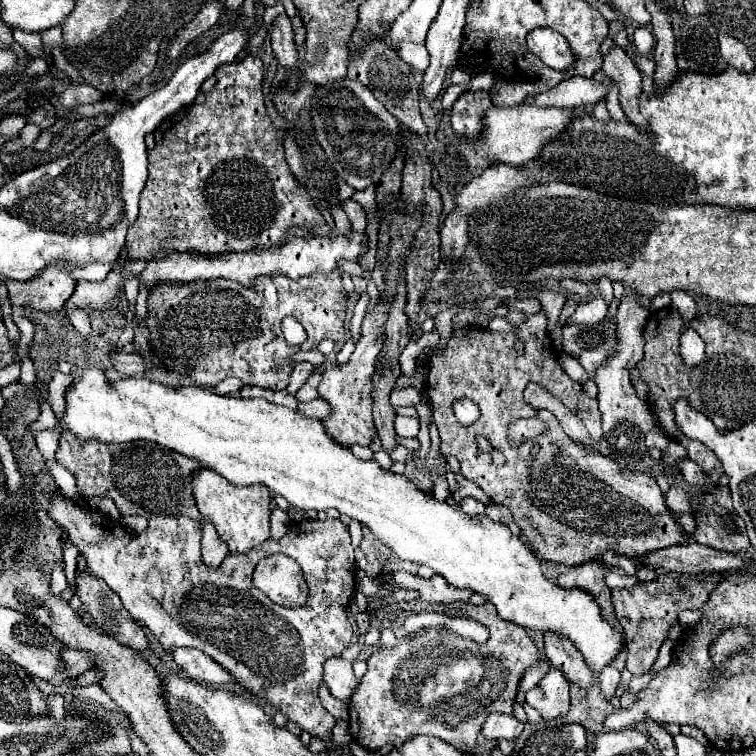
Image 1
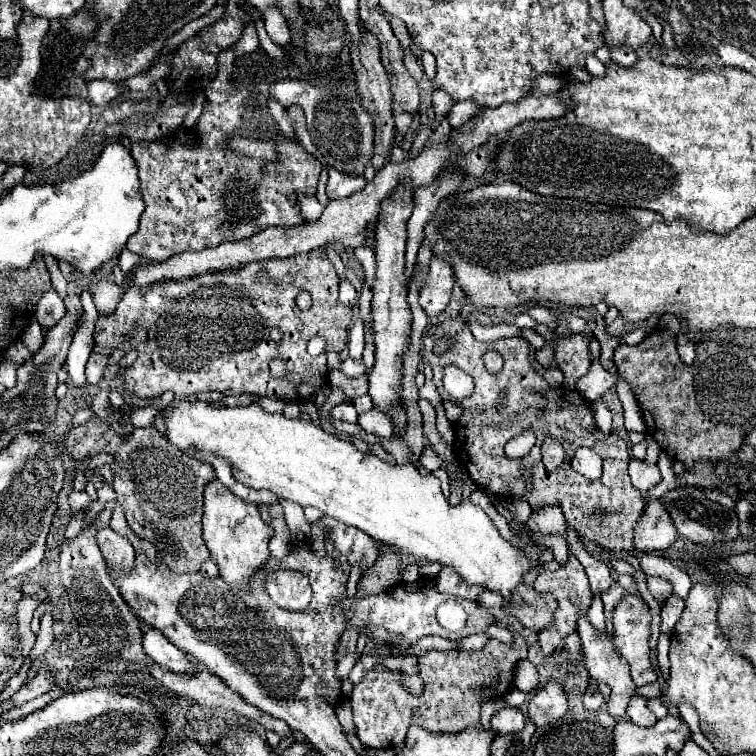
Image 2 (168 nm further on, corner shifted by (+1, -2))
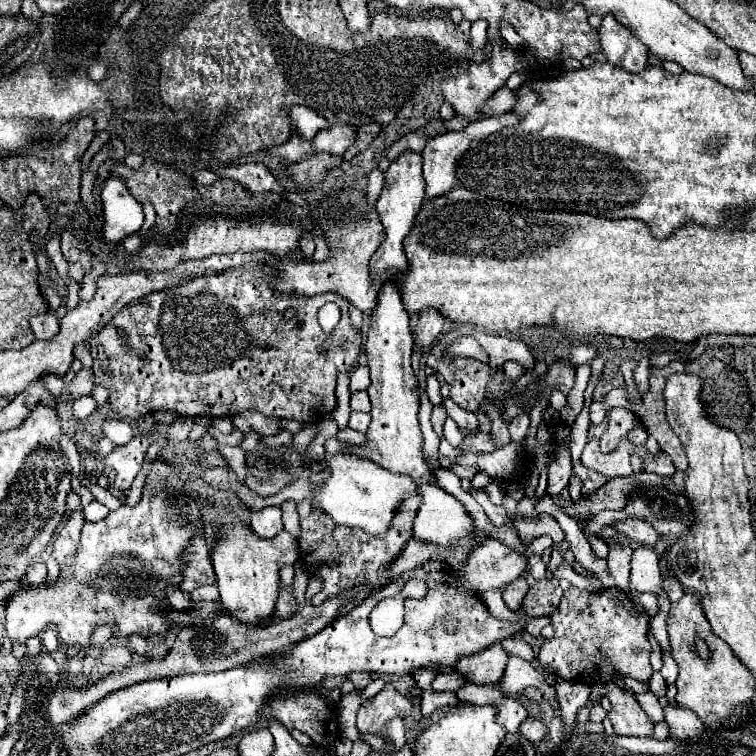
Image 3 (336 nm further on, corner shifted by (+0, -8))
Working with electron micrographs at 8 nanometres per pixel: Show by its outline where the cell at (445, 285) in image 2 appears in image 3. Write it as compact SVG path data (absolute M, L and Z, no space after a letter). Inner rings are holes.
M427 308L421 312L415 332L421 342L423 352L427 352L429 346L437 340L437 336L443 332L443 326L445 326L445 316L441 316L441 312L437 308Z

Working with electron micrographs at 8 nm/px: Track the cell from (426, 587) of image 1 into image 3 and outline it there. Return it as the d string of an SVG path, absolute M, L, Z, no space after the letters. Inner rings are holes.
M489 538L471 550L467 562L457 570L457 578L461 588L481 596L485 590L501 588L519 578L525 566L525 556L513 552L499 540Z

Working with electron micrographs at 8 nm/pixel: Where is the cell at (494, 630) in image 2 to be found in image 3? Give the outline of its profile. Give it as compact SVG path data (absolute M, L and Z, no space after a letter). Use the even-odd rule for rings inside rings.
M509 656L509 662L507 662L504 676L499 682L499 688L505 694L517 694L519 690L525 690L529 686L537 686L543 692L545 700L549 700L549 704L553 708L557 708L555 688L547 682L545 674L541 674L531 662L525 662L519 656Z

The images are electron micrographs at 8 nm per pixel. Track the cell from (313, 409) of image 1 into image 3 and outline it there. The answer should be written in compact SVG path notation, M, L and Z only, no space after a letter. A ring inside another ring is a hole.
M351 412L349 428L359 430L359 432L367 432L367 428L369 428L369 420L371 420L371 416L365 414L365 412Z

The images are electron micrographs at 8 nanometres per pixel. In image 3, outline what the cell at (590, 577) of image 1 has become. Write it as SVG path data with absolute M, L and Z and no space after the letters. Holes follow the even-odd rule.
M612 681L606 684L606 696L611 700L611 710L607 718L613 724L615 734L621 736L653 736L653 722L639 706L635 694L626 687Z

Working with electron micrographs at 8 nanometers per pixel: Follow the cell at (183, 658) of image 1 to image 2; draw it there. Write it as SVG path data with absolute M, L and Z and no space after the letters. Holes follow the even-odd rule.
M150 628L146 634L142 634L142 648L146 652L146 656L150 656L156 664L160 664L166 670L172 672L186 672L190 668L194 668L194 662L190 660L188 654L184 654L182 650L178 650L172 642L168 642L168 638Z

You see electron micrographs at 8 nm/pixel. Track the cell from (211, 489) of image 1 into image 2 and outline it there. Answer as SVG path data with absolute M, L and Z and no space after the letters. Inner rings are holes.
M218 480L208 482L204 490L204 542L210 550L212 560L220 568L220 576L230 586L246 590L250 586L250 578L268 562L270 550L268 542L274 530L262 522L256 504L244 502L234 496L224 484Z

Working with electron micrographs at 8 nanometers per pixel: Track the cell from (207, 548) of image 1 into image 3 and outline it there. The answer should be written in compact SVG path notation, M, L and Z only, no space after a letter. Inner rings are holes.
M203 584L201 588L195 588L191 592L191 600L199 602L199 600L207 600L207 602L215 602L219 598L217 594L217 584Z

